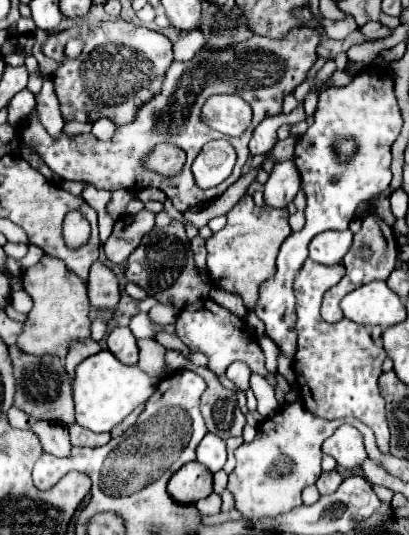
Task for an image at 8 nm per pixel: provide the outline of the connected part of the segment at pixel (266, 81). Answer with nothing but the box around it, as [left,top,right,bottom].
[21,27,321,211]

